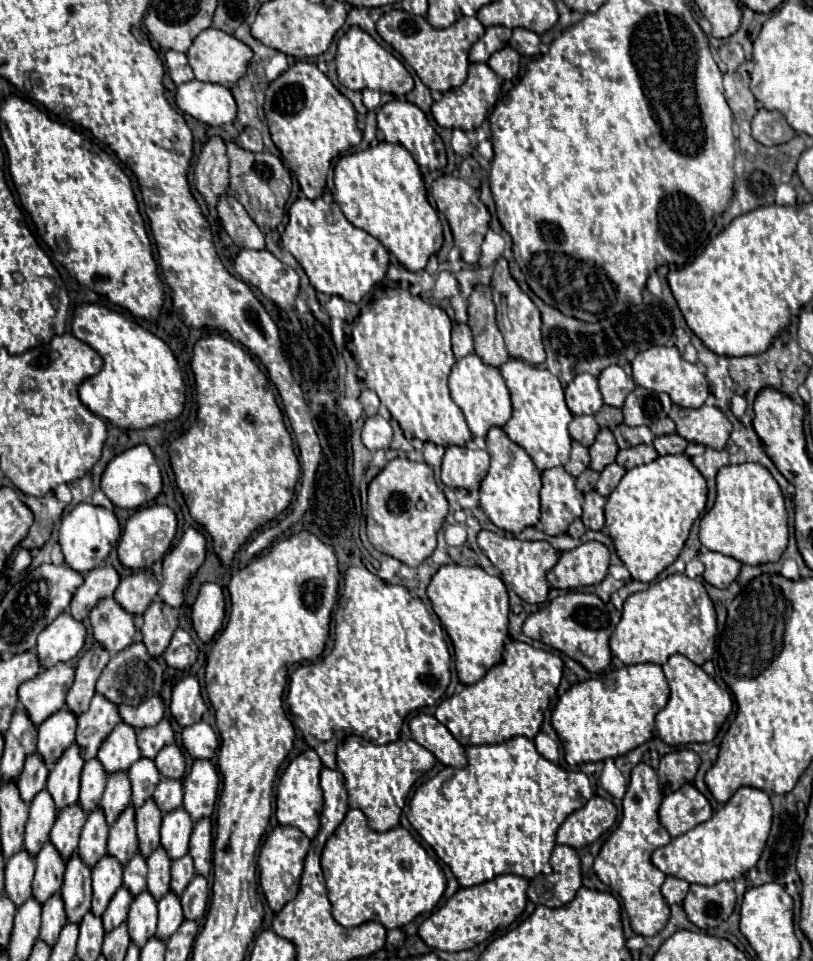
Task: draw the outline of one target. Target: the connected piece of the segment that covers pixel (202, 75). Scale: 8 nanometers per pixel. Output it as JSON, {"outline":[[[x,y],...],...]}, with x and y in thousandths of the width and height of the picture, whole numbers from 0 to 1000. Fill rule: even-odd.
{"outline":[[[255,29],[250,31],[235,46],[235,50],[230,52],[230,60],[232,67],[237,71],[237,77],[242,83],[247,85],[267,85],[274,89],[287,89],[304,73],[304,67],[309,62],[311,54],[306,48],[301,48],[296,42],[292,42],[289,37],[267,31],[267,29]]]}

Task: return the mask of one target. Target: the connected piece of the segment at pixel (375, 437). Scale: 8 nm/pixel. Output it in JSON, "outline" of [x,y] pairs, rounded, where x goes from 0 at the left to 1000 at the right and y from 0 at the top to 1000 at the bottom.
{"outline":[[[461,431],[461,433],[449,437],[446,447],[444,447],[444,456],[446,456],[446,462],[456,470],[476,468],[481,464],[481,458],[483,458],[483,445],[474,433]]]}

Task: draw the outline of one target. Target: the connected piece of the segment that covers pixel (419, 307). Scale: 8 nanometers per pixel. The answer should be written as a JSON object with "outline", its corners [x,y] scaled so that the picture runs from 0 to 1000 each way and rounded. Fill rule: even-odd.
{"outline":[[[478,301],[478,304],[464,310],[459,318],[435,334],[431,361],[442,379],[440,393],[451,404],[464,408],[469,420],[491,439],[501,456],[515,456],[520,460],[533,460],[540,464],[572,464],[579,458],[579,450],[574,445],[567,425],[555,416],[551,404],[552,387],[560,379],[552,350],[556,344],[555,335],[547,323],[542,323],[540,318],[528,316],[515,308],[508,308],[502,302]]]}

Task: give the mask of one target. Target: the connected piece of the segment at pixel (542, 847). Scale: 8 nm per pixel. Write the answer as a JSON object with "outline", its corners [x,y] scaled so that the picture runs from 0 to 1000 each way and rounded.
{"outline":[[[633,766],[633,768],[626,768],[616,774],[592,774],[592,776],[574,776],[572,778],[572,785],[574,785],[574,797],[562,801],[562,799],[552,799],[547,797],[538,807],[528,810],[525,814],[520,814],[506,835],[503,835],[503,855],[506,860],[518,868],[518,872],[535,884],[535,889],[555,903],[555,907],[560,909],[560,914],[565,916],[565,920],[569,924],[574,922],[584,922],[584,920],[592,920],[597,916],[604,916],[606,912],[614,912],[614,909],[636,909],[636,912],[646,912],[646,914],[658,914],[663,909],[675,909],[678,907],[678,899],[675,899],[675,891],[683,882],[683,868],[685,868],[685,862],[692,857],[692,853],[707,845],[710,841],[720,839],[722,832],[729,828],[729,820],[727,820],[727,814],[724,810],[717,805],[717,803],[695,803],[692,799],[688,799],[685,795],[670,791],[661,780],[658,780],[658,774],[656,770],[646,768],[646,766]]]}

